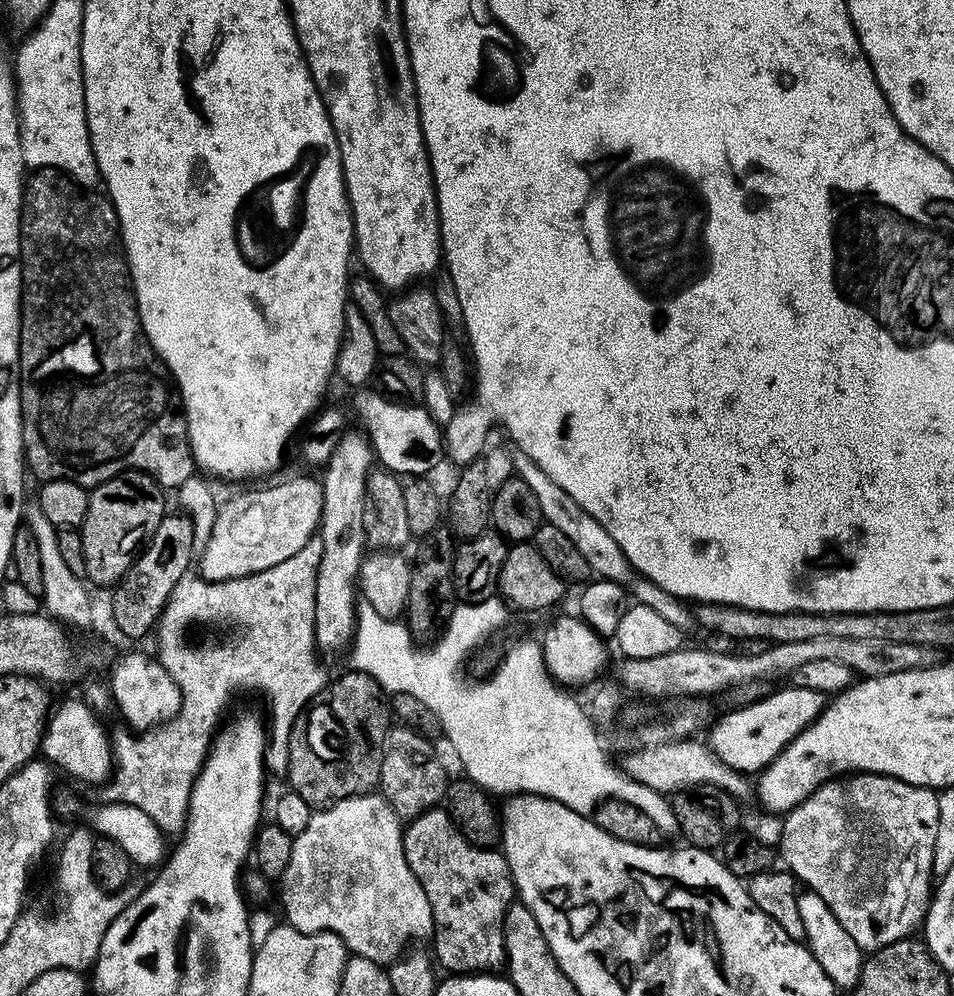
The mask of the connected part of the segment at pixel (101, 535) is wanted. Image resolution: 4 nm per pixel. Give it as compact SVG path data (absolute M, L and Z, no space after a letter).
M131 470L119 472L116 477L102 482L89 491L86 518L78 529L82 538L82 554L86 554L86 580L89 585L97 584L100 588L111 589L120 583L136 557L144 551L149 540L158 530L158 522L162 522L162 518L166 515L163 495L165 496L165 493L157 484L155 476Z

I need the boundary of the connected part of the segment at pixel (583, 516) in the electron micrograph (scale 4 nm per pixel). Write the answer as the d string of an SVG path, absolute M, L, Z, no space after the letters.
M522 448L515 449L511 453L512 466L515 475L526 482L530 486L530 490L534 491L534 496L538 500L541 519L552 526L555 526L566 535L570 542L574 543L582 553L582 558L585 558L589 563L592 573L595 577L613 583L617 586L630 583L633 578L636 578L635 569L632 564L622 553L618 542L610 534L606 533L606 528L602 526L597 519L586 513L586 510L562 490L560 486L541 467L538 467L528 455L525 454Z

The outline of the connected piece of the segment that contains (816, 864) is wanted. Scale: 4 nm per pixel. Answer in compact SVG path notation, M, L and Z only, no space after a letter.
M848 774L843 778L833 778L827 784L820 785L816 791L796 805L791 812L783 817L784 829L780 832L780 846L778 845L779 855L785 860L787 871L796 877L797 881L807 891L818 894L826 906L838 918L842 930L858 942L858 946L865 953L871 954L878 951L882 946L890 946L890 942L909 939L912 932L921 927L924 922L924 916L928 912L930 903L930 893L934 888L934 875L932 873L932 863L934 862L934 842L937 837L938 827L938 795L933 789L919 788L913 784L907 784L901 780L896 780L892 776L878 776L875 774Z

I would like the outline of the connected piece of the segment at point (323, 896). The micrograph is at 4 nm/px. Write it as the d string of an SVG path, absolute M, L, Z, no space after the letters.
M379 794L351 796L317 811L306 830L293 839L290 866L286 866L283 884L283 919L287 923L300 932L338 934L349 953L359 959L387 966L402 955L411 940L427 941L432 935L432 911L426 890L422 890L404 857L402 821Z

